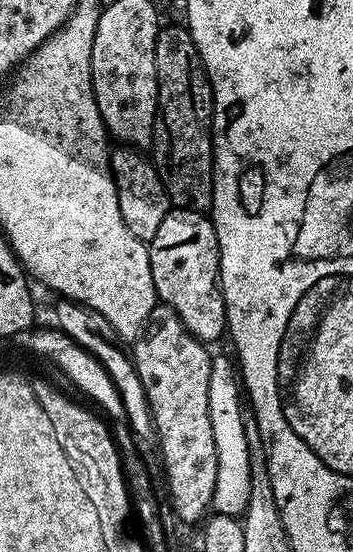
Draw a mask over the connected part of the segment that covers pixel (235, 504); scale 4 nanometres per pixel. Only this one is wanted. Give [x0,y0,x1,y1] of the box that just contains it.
[207,356,251,515]

